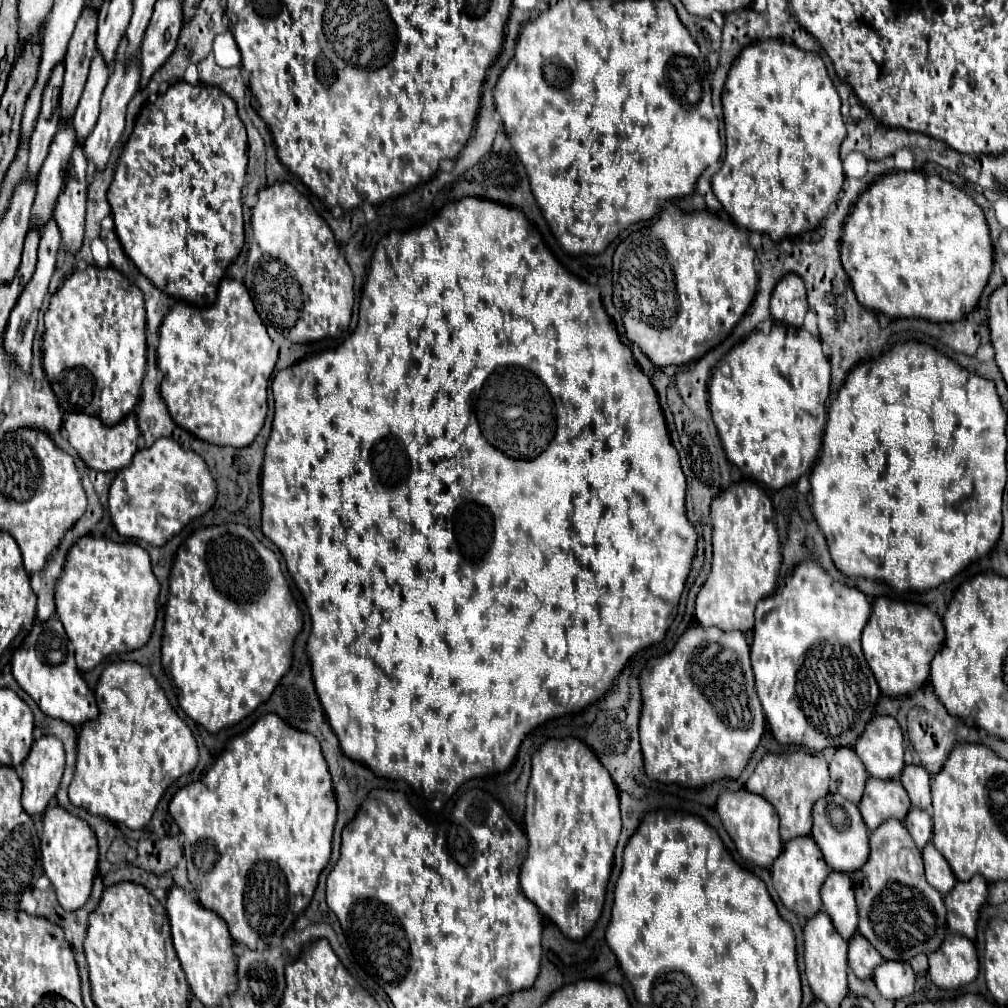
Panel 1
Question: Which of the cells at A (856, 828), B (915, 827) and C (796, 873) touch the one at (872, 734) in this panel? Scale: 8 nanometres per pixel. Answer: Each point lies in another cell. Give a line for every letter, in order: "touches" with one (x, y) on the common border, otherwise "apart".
A: apart
B: apart
C: apart

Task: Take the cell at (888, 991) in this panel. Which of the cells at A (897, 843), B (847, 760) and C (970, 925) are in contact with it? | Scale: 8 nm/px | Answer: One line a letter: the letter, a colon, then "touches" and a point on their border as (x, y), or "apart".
A: touches (897, 960)
B: apart
C: apart

